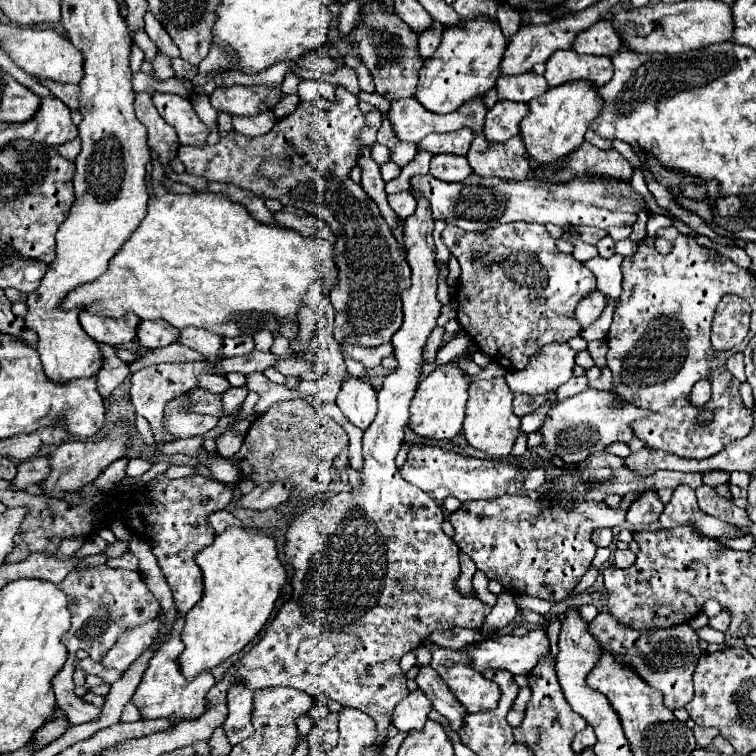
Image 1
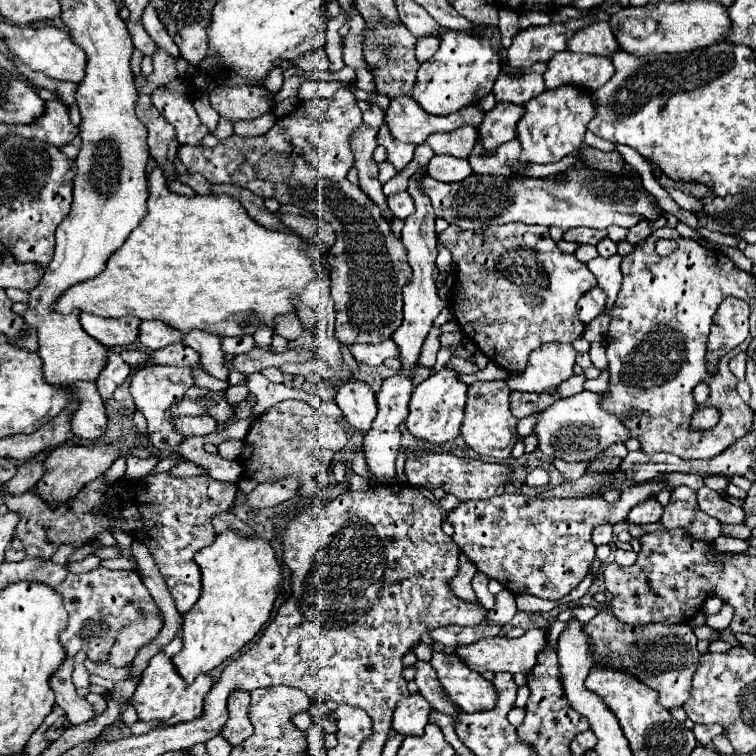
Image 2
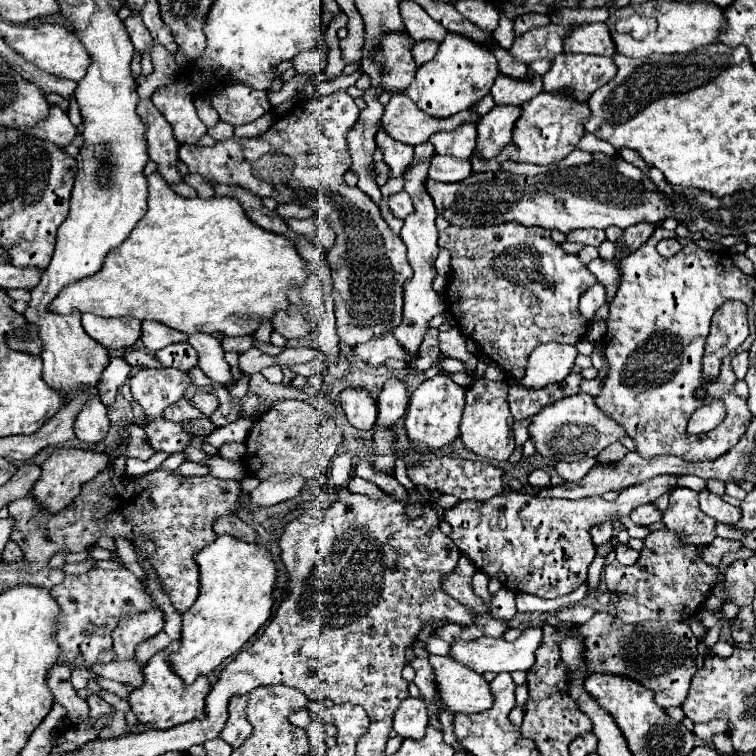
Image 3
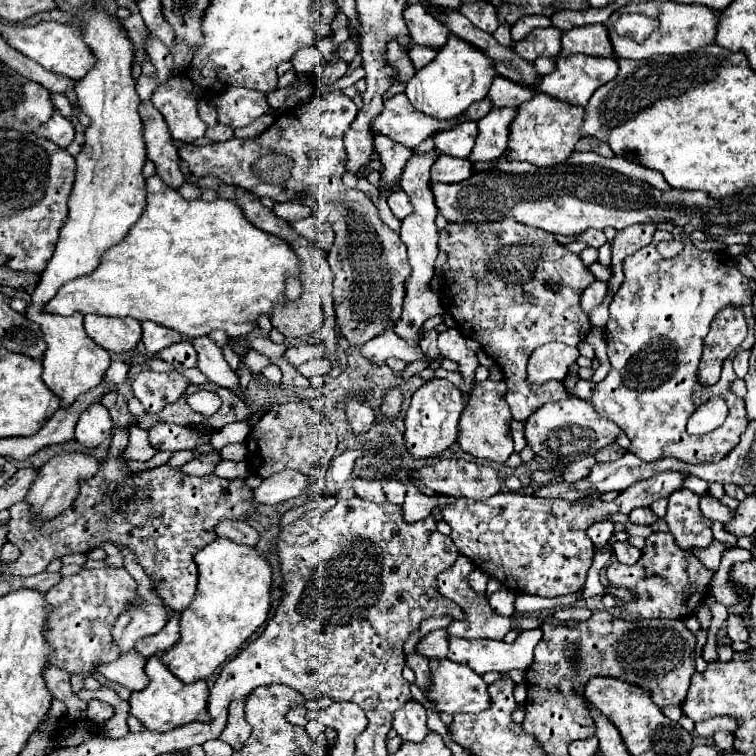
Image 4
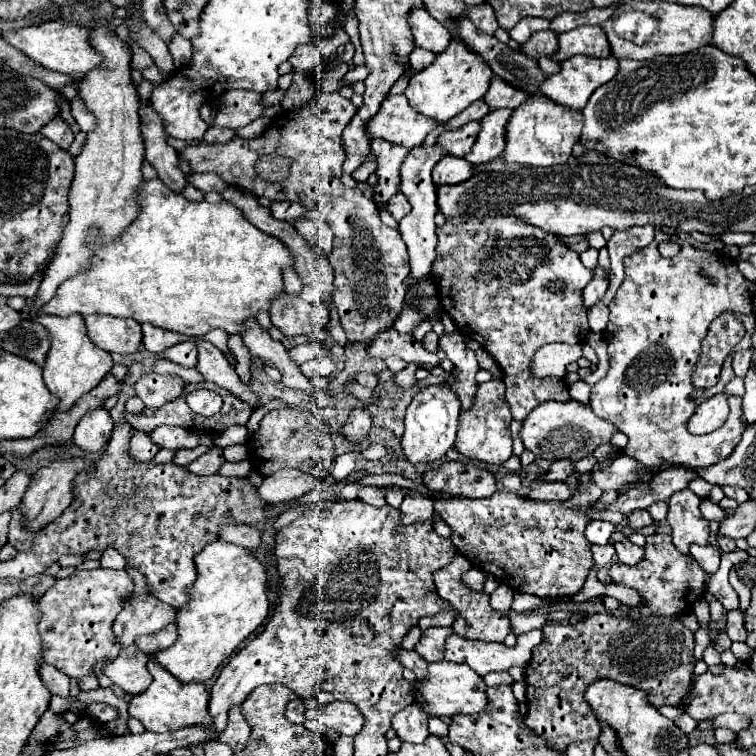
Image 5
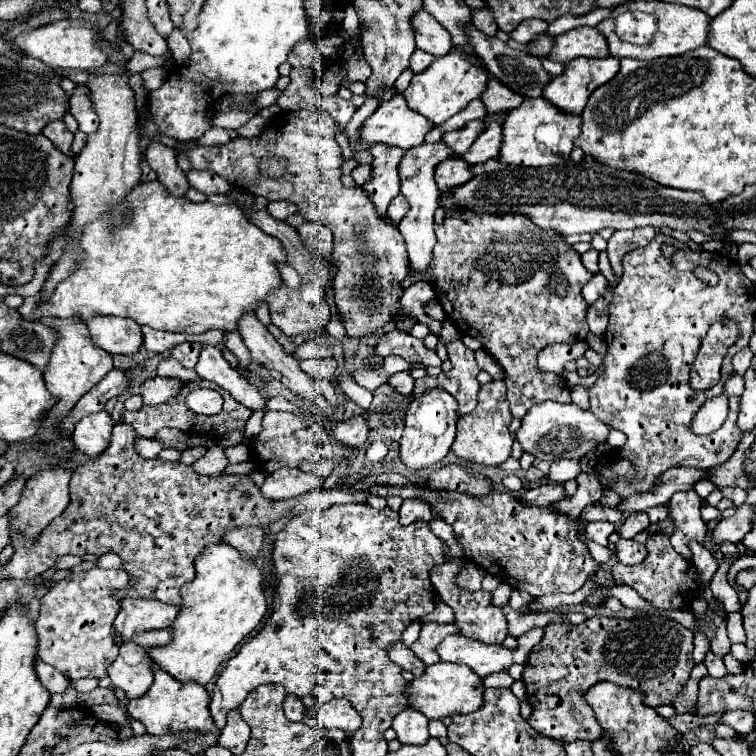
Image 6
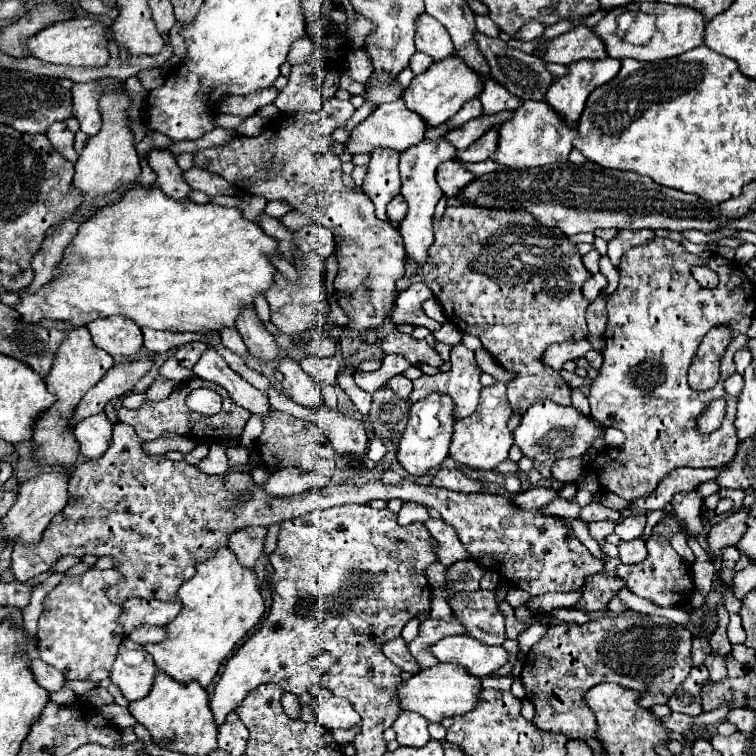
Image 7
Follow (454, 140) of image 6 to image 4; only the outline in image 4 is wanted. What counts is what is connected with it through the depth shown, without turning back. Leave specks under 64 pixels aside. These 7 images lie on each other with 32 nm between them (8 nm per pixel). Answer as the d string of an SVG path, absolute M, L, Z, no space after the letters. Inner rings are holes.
M464 122L452 130L444 130L444 132L436 134L434 142L442 154L466 158L468 152L472 152L476 134L478 134L478 124L476 122Z

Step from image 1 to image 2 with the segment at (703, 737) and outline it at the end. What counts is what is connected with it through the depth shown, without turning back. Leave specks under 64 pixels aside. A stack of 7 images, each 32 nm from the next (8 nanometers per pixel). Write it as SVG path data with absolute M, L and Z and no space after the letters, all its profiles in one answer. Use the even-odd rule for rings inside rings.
M696 724L694 726L694 736L702 746L710 746L712 738L722 732L722 724Z

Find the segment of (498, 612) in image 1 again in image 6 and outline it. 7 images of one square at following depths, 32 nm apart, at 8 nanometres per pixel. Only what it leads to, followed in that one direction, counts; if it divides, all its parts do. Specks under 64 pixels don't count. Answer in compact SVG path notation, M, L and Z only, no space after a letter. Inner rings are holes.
M502 582L502 584L492 592L492 596L494 596L494 606L498 606L498 608L506 606L506 604L508 604L508 598L510 598L510 592L512 592L512 588L508 588L508 584Z

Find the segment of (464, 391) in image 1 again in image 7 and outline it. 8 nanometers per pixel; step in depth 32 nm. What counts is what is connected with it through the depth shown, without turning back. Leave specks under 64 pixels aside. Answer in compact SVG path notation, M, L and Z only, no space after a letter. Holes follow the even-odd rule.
M428 396L416 402L410 410L410 418L404 430L404 436L398 446L398 462L412 476L424 476L432 468L440 466L448 456L448 440L452 438L452 400L448 396Z

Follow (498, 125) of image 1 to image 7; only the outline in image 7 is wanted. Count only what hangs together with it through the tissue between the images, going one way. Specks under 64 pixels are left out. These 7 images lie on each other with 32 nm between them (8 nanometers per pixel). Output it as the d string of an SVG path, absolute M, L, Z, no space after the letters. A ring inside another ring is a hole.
M492 128L492 132L486 132L468 150L456 152L456 156L462 162L482 162L496 152L496 140L498 140L498 128Z

